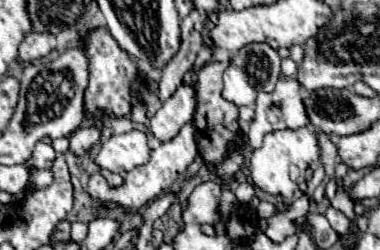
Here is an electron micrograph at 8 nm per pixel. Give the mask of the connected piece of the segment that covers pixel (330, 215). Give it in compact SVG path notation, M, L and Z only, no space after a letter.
M329 207L329 209L325 211L325 217L327 217L329 225L331 225L337 233L347 233L347 231L349 231L349 219L347 219L341 211Z

